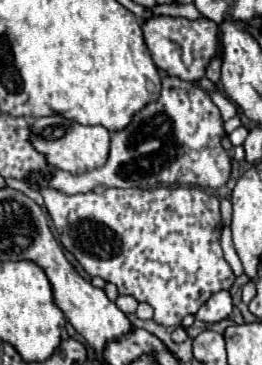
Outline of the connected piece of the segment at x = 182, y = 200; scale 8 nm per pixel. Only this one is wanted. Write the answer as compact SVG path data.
M40 186L44 206L60 234L62 246L74 254L80 266L94 278L100 276L106 282L118 286L120 294L130 294L138 302L148 302L154 308L154 322L162 326L178 328L186 314L196 310L220 290L228 290L236 276L222 256L220 248L220 200L202 188L188 186L158 186L150 190L142 188L102 188L86 194L68 196L64 192Z

